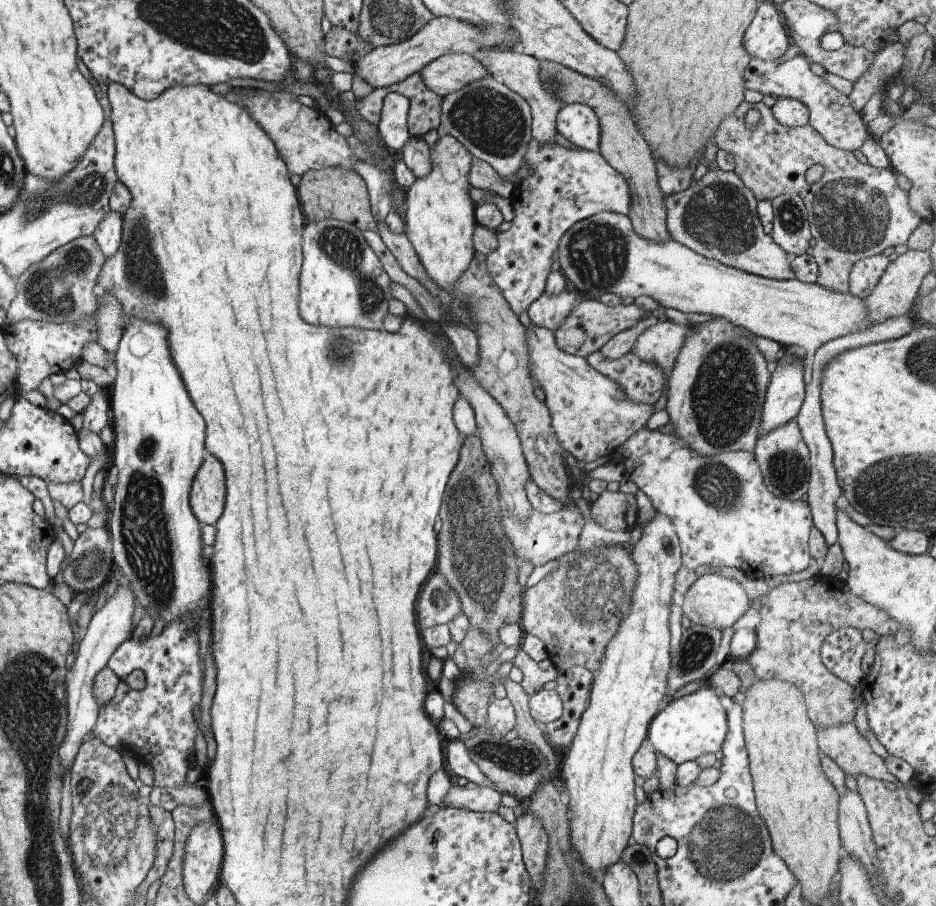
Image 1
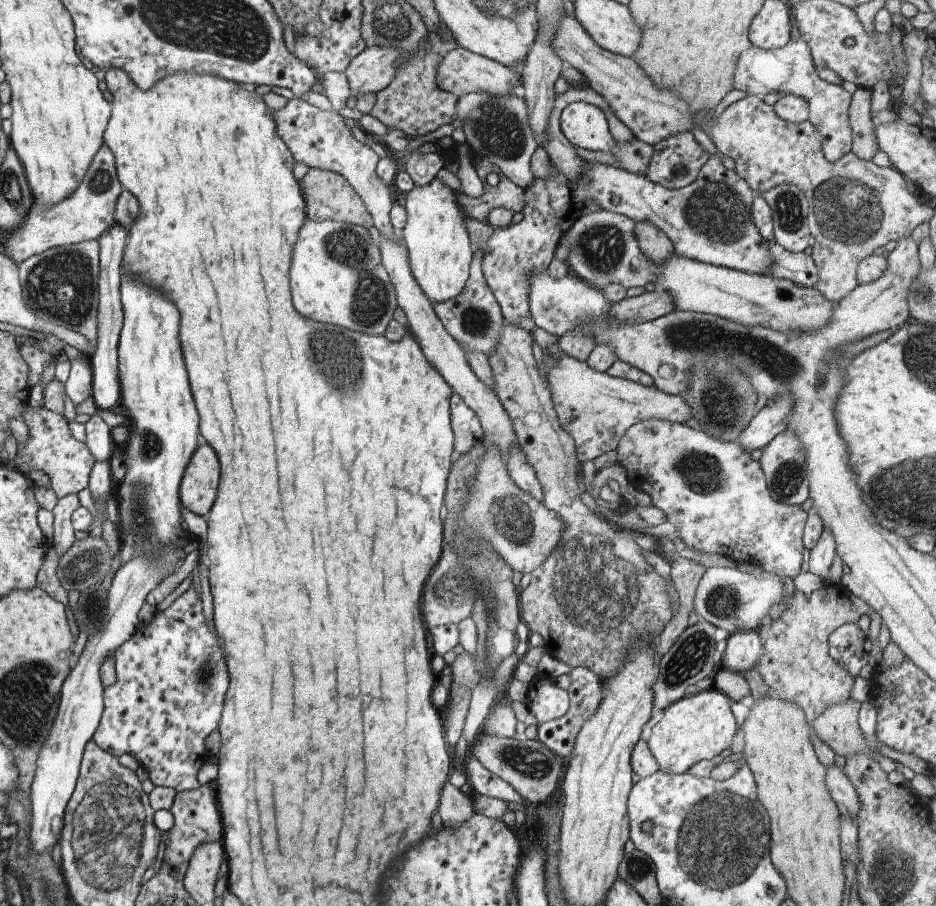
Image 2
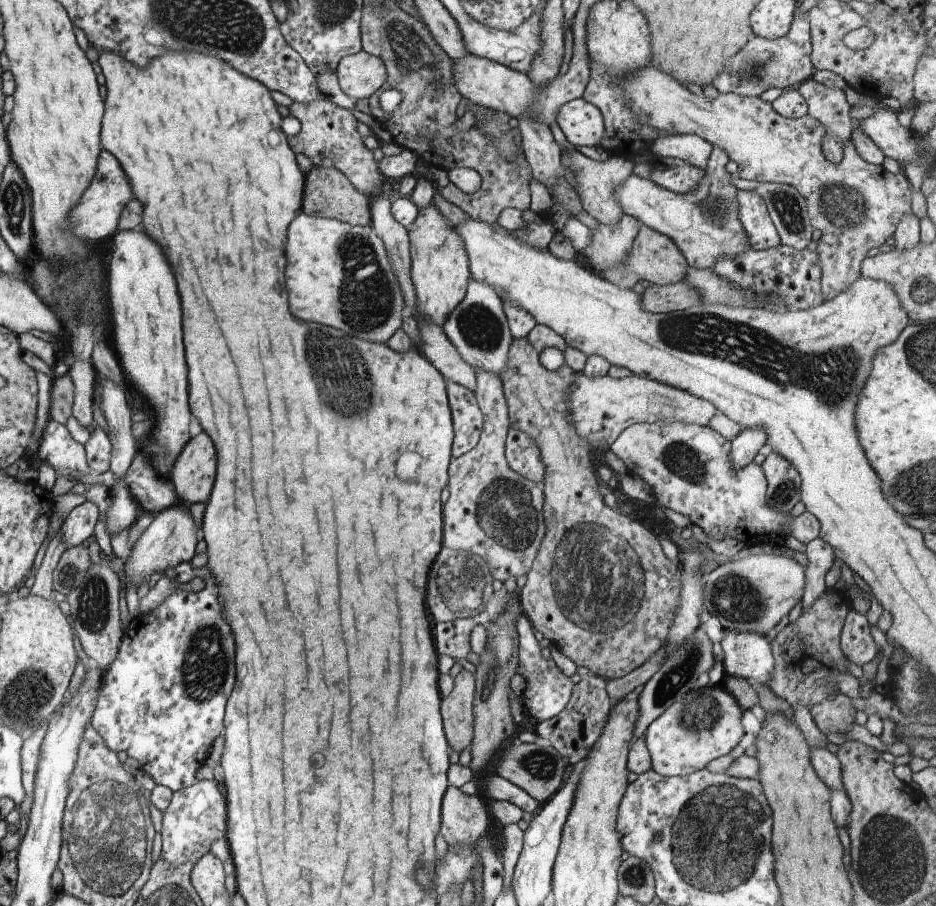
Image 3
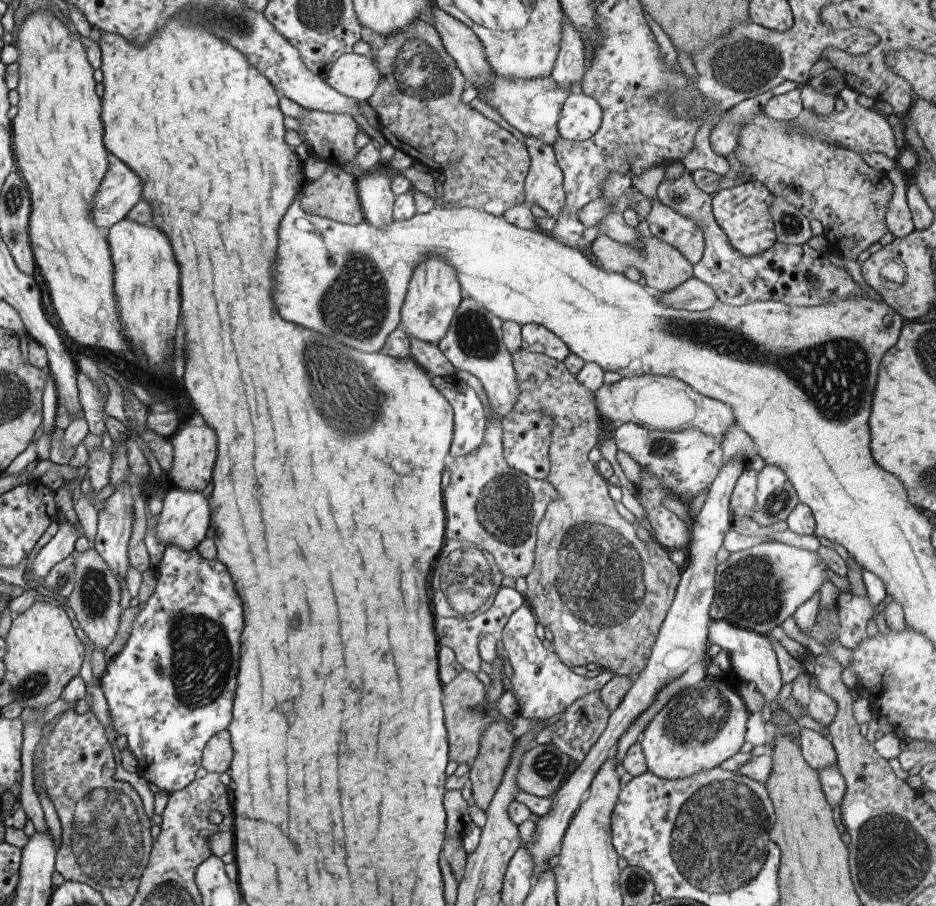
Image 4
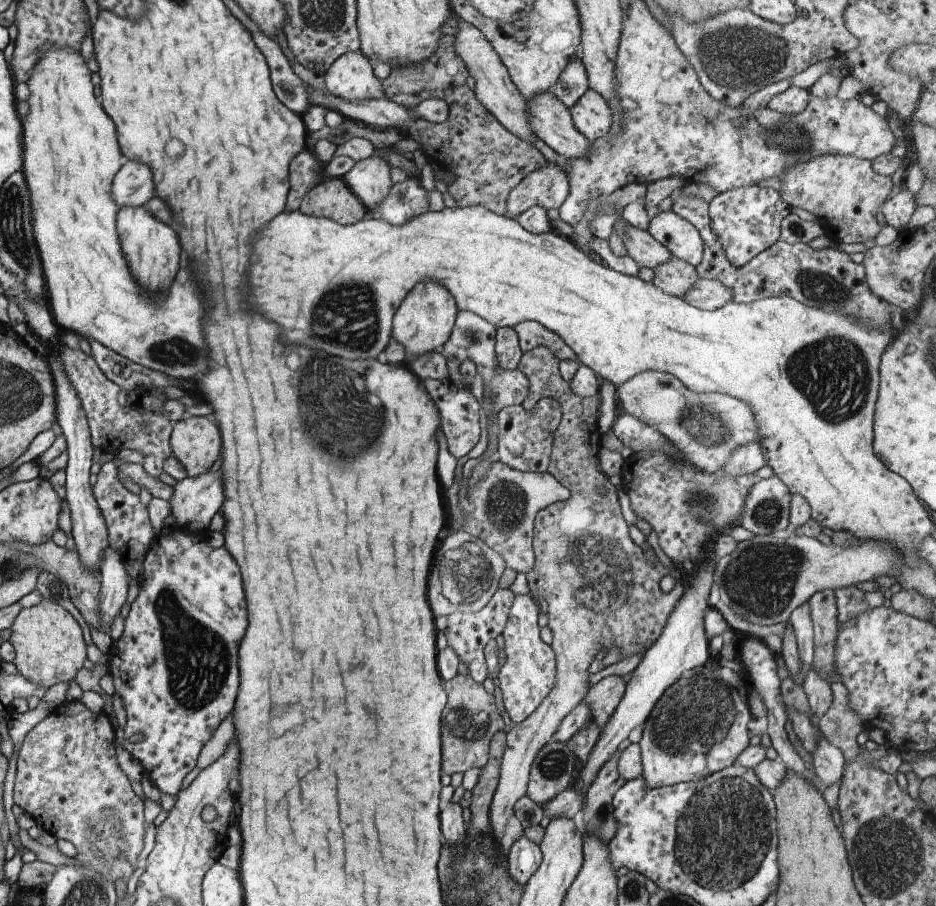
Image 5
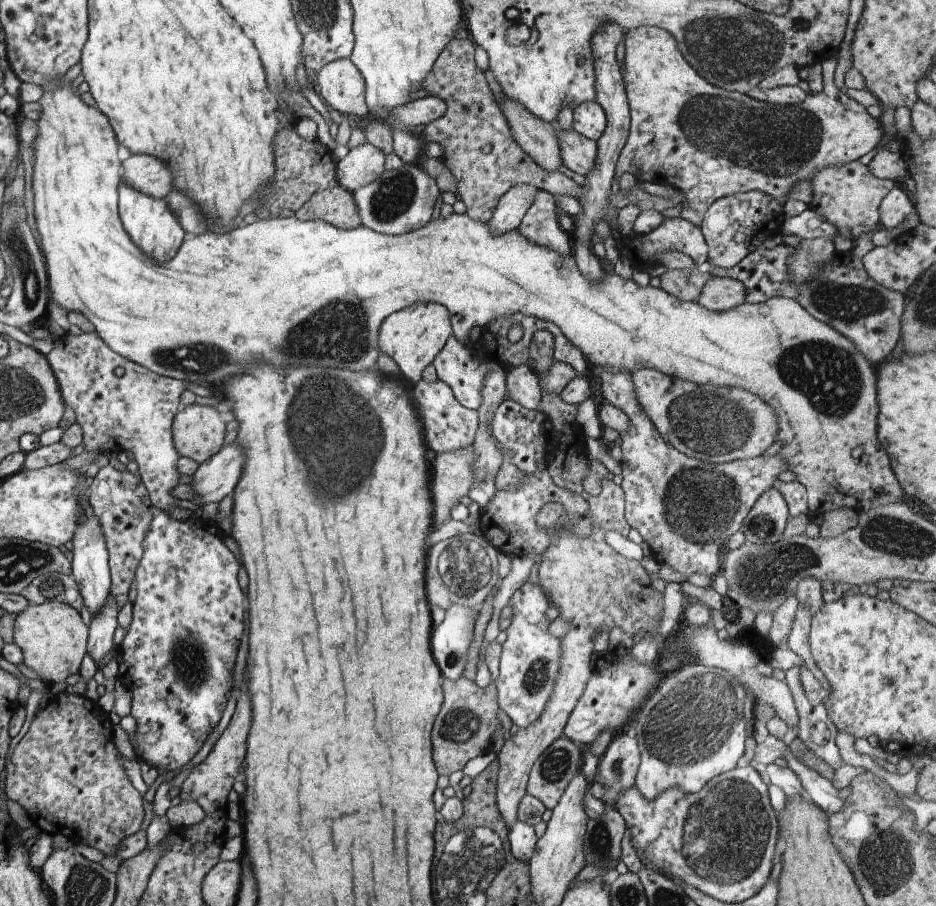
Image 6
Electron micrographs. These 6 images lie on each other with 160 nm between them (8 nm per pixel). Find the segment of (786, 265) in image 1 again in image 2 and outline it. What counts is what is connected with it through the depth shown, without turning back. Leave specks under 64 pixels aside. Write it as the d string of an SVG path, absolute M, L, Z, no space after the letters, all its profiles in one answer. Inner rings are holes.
M720 155L710 156L708 162L700 169L697 179L693 184L681 189L667 189L658 183L648 180L646 176L629 173L620 167L613 167L600 162L588 163L583 172L583 181L571 181L557 166L551 164L549 178L534 179L534 182L525 190L524 206L521 210L522 220L517 224L507 227L495 227L492 236L484 248L481 269L490 290L494 293L498 304L501 306L503 318L528 332L535 327L534 319L529 311L530 279L534 272L548 271L554 252L565 232L582 215L582 210L587 203L598 205L601 210L614 211L615 213L630 217L636 223L648 221L668 235L674 244L675 252L688 259L694 259L706 264L736 269L737 271L768 275L773 265L773 256L770 245L762 238L758 227L752 220L751 206L756 194L750 185L744 181L734 170L728 170L721 161Z

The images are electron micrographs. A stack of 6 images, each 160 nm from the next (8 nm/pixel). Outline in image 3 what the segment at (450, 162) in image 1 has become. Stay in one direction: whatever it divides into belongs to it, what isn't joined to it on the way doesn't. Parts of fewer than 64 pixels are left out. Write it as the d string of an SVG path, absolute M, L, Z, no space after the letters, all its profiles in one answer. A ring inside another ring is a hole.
M433 202L419 209L408 232L411 244L411 279L417 296L417 313L442 327L452 309L464 298L471 279L469 256L463 238Z

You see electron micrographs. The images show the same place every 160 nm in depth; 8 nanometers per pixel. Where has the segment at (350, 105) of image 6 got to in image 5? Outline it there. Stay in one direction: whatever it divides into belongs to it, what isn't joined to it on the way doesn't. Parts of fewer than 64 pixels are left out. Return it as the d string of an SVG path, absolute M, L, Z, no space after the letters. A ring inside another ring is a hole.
M359 51L340 56L325 73L326 89L332 96L362 102L384 99L382 81L374 76L370 61Z

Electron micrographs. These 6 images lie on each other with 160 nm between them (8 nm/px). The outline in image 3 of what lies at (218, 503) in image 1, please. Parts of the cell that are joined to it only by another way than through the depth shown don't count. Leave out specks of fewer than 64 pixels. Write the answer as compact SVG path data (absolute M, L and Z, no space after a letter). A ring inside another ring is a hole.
M201 432L186 443L180 456L173 464L169 482L170 492L176 492L180 500L185 504L198 504L198 502L204 504L212 494L216 473L217 454L216 450L214 450L214 444L208 438L208 434Z

